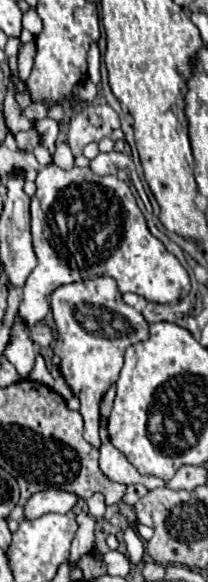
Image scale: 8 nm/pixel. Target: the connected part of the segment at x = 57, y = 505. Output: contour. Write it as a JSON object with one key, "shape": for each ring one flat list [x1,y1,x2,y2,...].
{"shape":[[60,489,40,491,26,501,24,515,26,519,38,519,46,513,68,513,76,505,76,501,78,497,68,491,60,491]]}

